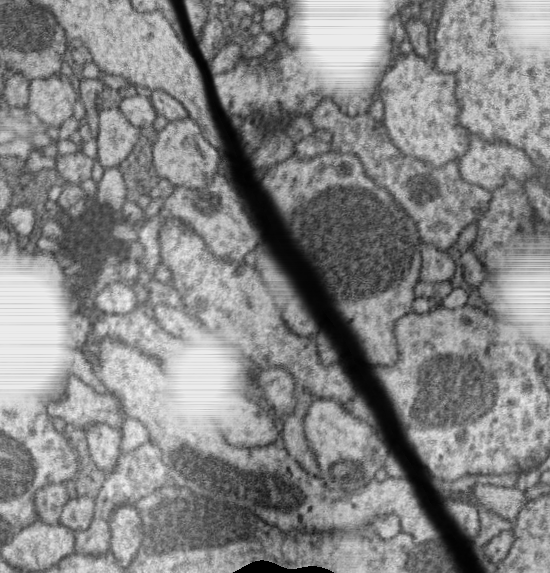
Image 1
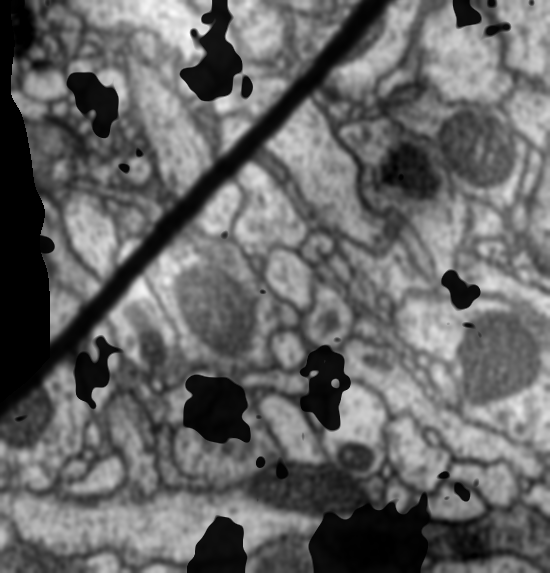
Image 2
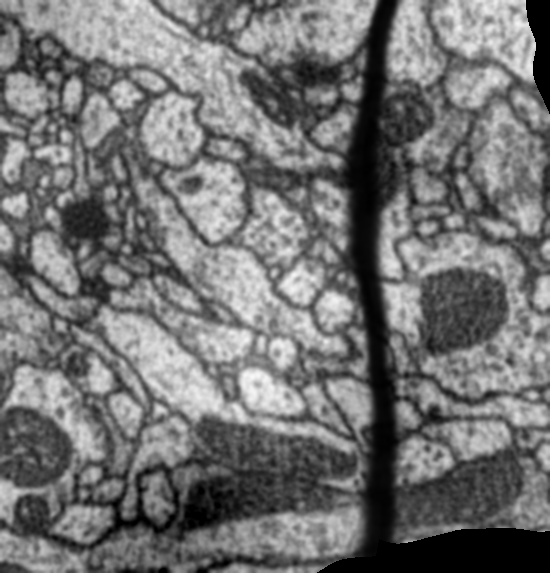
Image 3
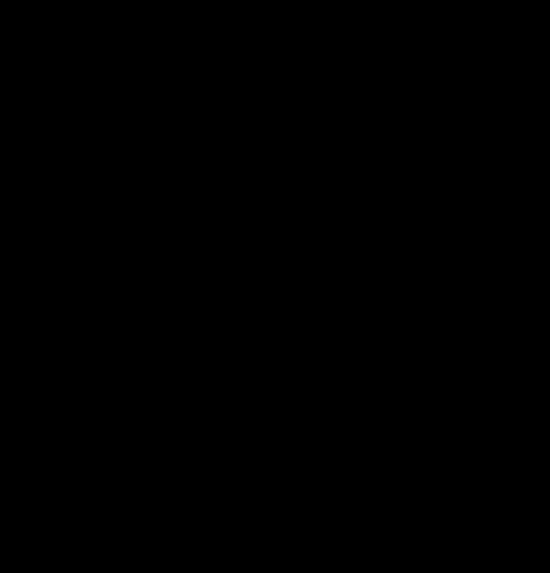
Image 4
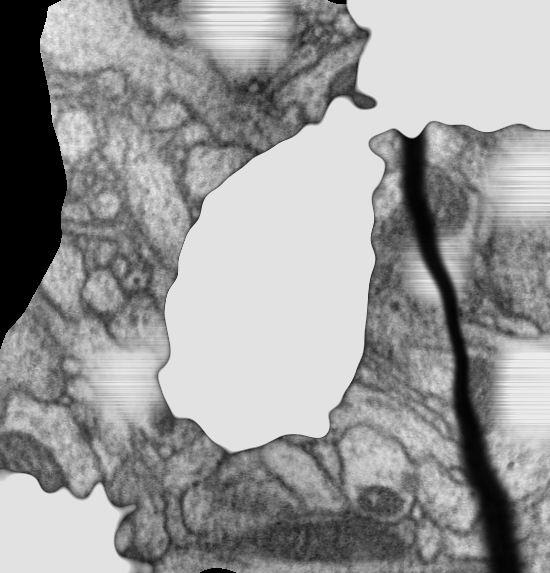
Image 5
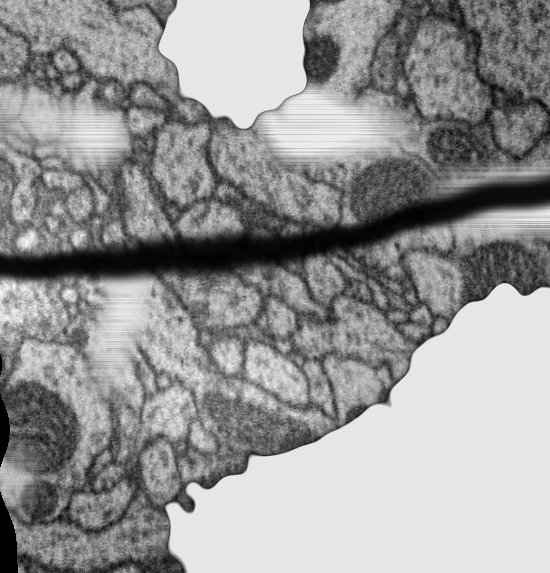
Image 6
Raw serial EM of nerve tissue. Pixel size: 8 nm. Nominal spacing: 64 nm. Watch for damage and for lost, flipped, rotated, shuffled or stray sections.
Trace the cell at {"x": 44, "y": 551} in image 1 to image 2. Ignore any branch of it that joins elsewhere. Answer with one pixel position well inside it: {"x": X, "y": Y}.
{"x": 109, "y": 473}

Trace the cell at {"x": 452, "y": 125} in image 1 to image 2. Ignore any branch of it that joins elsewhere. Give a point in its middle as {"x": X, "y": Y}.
{"x": 460, "y": 55}

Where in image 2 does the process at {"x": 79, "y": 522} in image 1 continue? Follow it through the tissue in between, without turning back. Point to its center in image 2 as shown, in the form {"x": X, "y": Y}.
{"x": 77, "y": 468}

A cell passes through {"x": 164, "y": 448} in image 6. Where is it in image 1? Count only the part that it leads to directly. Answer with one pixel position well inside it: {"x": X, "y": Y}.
{"x": 126, "y": 525}

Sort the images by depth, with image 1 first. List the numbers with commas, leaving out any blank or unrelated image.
1, 3, 6, 5, 2

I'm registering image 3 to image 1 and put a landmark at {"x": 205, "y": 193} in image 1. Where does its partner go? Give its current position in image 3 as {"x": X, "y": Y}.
{"x": 188, "y": 173}

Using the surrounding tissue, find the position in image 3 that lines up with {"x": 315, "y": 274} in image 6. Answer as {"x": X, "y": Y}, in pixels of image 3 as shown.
{"x": 323, "y": 305}

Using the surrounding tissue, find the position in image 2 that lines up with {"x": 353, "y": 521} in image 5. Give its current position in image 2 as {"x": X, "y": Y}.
{"x": 328, "y": 475}

